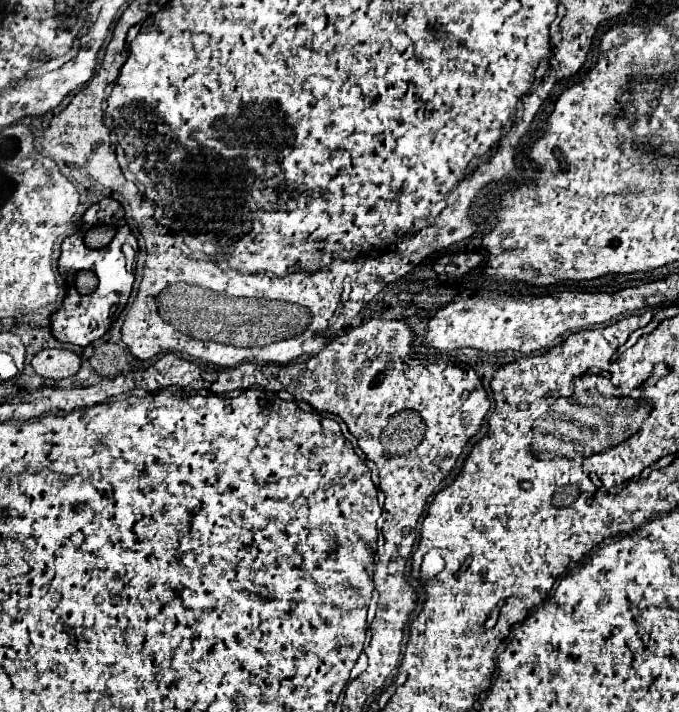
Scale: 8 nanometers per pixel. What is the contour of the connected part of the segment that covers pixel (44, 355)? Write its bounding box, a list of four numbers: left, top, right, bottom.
[32,349,80,379]

